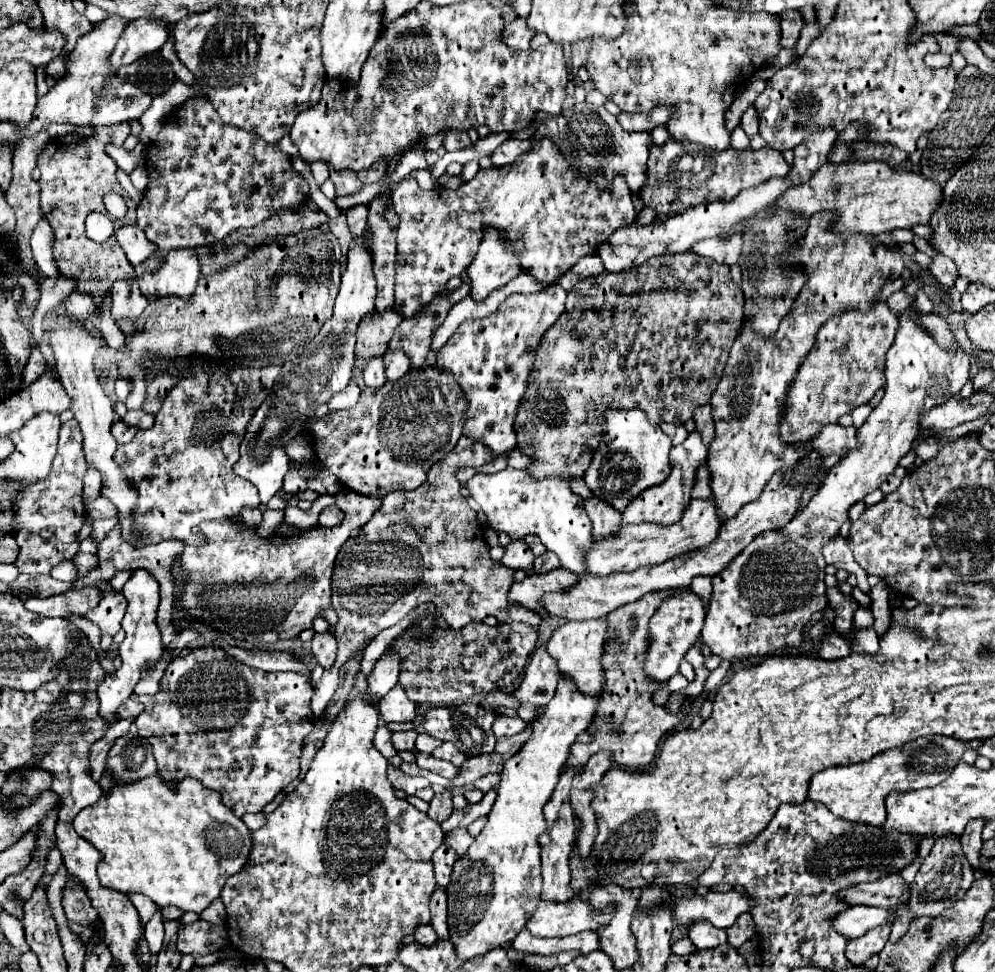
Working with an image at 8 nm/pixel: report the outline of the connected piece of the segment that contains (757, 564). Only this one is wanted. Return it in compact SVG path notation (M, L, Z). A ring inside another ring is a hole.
M901 315L895 343L887 351L885 377L887 377L887 383L885 383L883 399L871 411L867 421L859 427L861 447L851 449L847 457L841 459L841 463L827 473L823 489L811 497L811 503L803 507L793 517L793 521L789 521L779 531L767 531L759 535L729 563L727 569L723 569L719 575L713 577L713 595L709 601L709 611L701 633L703 645L707 645L713 655L719 655L721 659L737 659L741 655L777 653L779 649L799 647L803 643L805 625L813 621L815 613L827 607L827 595L825 595L827 587L823 583L827 563L821 555L821 547L825 545L825 541L829 541L839 533L839 527L849 517L847 515L849 509L857 501L861 501L867 493L879 489L879 485L889 475L895 473L899 459L911 451L913 441L919 437L917 435L919 413L945 403L949 397L959 395L963 385L969 381L969 357L963 351L957 351L957 353L943 351L911 317Z

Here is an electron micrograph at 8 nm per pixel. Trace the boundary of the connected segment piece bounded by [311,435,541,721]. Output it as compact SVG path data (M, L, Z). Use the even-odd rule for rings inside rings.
M463 435L457 447L429 469L427 483L423 483L423 487L417 487L413 491L393 491L385 495L383 505L373 513L367 525L361 527L363 539L359 535L355 539L349 539L341 547L335 559L331 581L331 605L339 617L335 625L335 639L339 643L339 649L333 667L325 669L323 677L315 685L315 695L311 699L313 721L319 719L319 715L335 695L339 687L339 669L343 667L343 663L357 651L361 651L367 639L395 625L419 603L431 601L435 603L435 607L443 607L443 619L453 629L461 629L471 621L483 621L487 615L495 615L501 623L523 621L535 629L539 627L541 617L535 615L535 611L511 607L507 595L513 585L515 571L511 571L511 567L503 567L501 561L493 561L489 557L489 545L483 539L485 535L477 521L477 513L459 493L461 483L457 481L455 473L465 465L481 465L483 457L495 459L495 455L491 455L491 451L483 447L483 443L475 443L475 439L467 439ZM379 527L383 531L381 537L377 537ZM413 557L417 557L417 569L421 569L419 575L423 575L421 583L419 579L415 579L415 575L411 575Z

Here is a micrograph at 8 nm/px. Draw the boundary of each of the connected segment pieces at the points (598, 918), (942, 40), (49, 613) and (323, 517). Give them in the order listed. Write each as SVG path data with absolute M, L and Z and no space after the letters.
M575 897L573 903L567 905L541 901L535 915L529 919L527 929L531 931L531 935L537 937L565 937L587 929L597 929L599 925L609 923L609 919L609 909L595 915L591 913L587 903L579 901L579 897Z
M931 35L931 37L935 37L941 53L949 53L949 55L951 55L951 53L955 53L957 47L959 47L959 39L953 37L953 35Z
M85 587L83 591L65 591L49 599L27 599L25 607L45 617L67 617L69 613L85 615L87 609L97 607L101 591L97 587Z
M337 505L325 507L325 509L321 511L321 515L319 515L319 527L323 527L323 529L337 527L341 521L343 521L343 511L341 511Z

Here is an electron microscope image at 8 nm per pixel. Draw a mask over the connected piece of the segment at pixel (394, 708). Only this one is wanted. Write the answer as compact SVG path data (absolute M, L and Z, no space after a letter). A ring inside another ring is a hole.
M395 685L379 703L379 715L381 719L389 723L413 723L417 713L415 713L415 703L411 703L403 691L401 685Z

